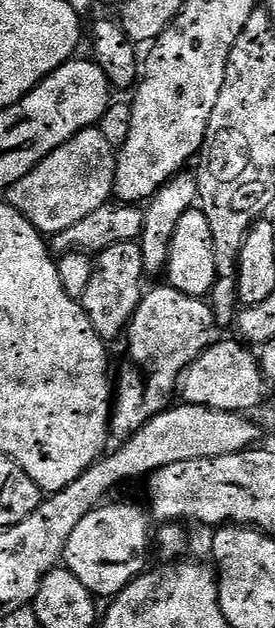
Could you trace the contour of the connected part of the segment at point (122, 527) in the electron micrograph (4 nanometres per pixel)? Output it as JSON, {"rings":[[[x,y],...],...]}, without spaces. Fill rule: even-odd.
{"rings":[[[110,503],[89,511],[66,542],[64,566],[96,597],[117,597],[147,570],[146,546],[152,543],[152,519],[134,503]],[[107,506],[107,507],[106,507]],[[146,515],[147,516],[146,516]]]}

